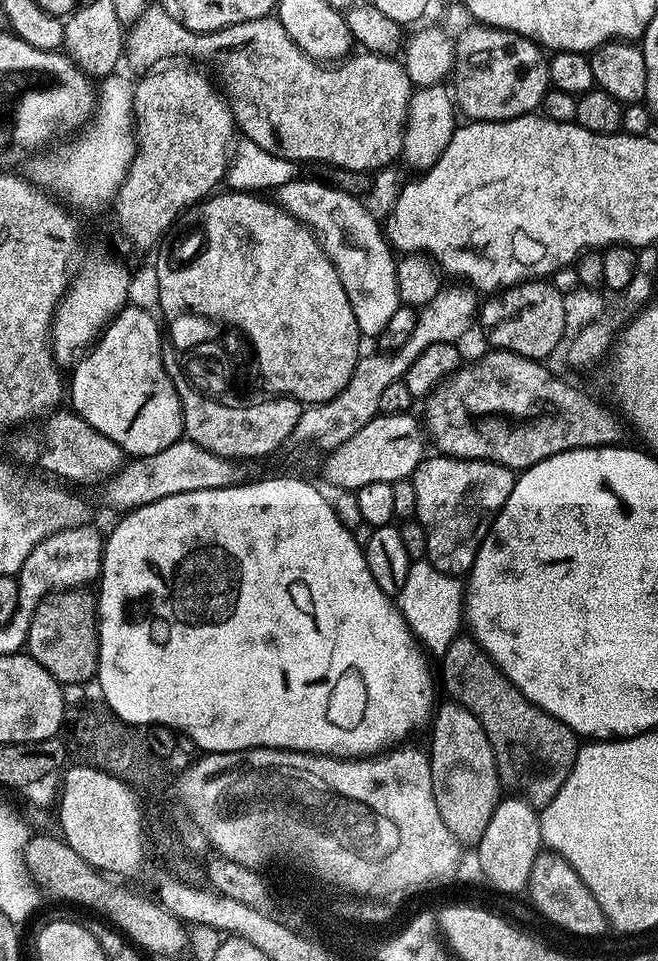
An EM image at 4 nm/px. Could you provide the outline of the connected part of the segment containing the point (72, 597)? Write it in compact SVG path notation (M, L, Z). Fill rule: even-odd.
M87 587L65 588L48 593L45 600L41 600L32 619L28 631L27 655L40 662L57 682L66 684L85 684L96 675L96 667L100 661L100 634L98 631L98 600L95 595L88 593Z

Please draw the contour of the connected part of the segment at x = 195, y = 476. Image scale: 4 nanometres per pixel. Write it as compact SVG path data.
M181 438L158 454L129 459L107 481L108 500L114 507L124 508L120 510L131 510L150 502L158 502L158 498L166 498L170 494L230 488L241 483L240 468L237 461L210 454L210 450L202 450L202 446L198 446L193 440Z

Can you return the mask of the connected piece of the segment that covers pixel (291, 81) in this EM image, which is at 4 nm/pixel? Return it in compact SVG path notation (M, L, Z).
M150 6L138 22L127 29L124 56L126 64L128 60L130 67L137 68L137 73L143 74L156 64L173 58L201 60L209 64L218 75L224 76L222 92L232 110L235 127L244 131L243 139L262 146L262 150L278 158L297 162L325 160L328 166L364 173L371 173L372 168L384 168L391 160L401 159L404 123L408 120L408 103L414 85L399 59L364 50L359 53L361 56L353 55L339 66L325 66L319 60L311 60L293 42L275 15L227 25L216 32L192 32L171 14L164 8Z

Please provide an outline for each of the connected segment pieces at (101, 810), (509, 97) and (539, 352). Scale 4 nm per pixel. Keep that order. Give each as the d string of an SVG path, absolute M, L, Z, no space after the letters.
M72 766L63 773L59 831L64 843L69 844L91 868L101 873L128 872L145 859L137 823L137 803L129 785L114 778L111 772Z
M479 22L471 25L454 40L456 63L454 65L454 103L469 121L478 120L513 120L519 116L535 113L543 105L544 95L548 93L548 60L541 45L535 40L519 36L517 32L508 32L504 28L490 28Z
M537 278L526 280L505 288L499 294L492 294L488 300L479 305L478 324L484 327L488 340L493 349L501 352L513 352L531 360L547 361L547 356L559 346L560 340L565 339L563 323L565 321L565 307L563 306L564 293L559 292L547 279Z

